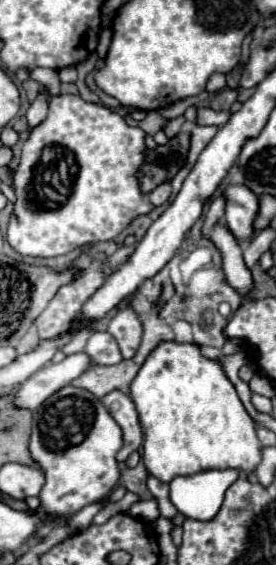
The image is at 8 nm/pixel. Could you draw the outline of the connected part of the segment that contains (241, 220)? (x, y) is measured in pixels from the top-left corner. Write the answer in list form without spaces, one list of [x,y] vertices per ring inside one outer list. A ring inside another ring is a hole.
[[[230,184],[226,190],[226,226],[236,240],[250,240],[254,236],[254,220],[258,216],[258,196],[246,186]]]

